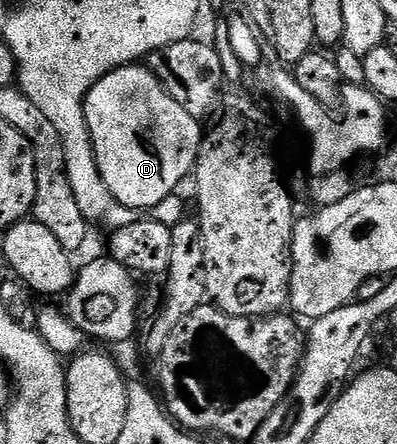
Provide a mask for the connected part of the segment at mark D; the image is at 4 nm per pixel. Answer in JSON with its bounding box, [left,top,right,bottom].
[84,62,204,210]

